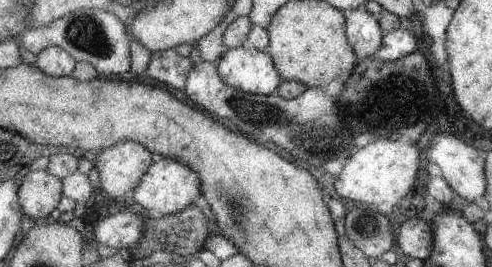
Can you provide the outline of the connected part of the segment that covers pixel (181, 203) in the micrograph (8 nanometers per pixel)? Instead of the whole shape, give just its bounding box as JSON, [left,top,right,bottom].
[133,156,205,216]

